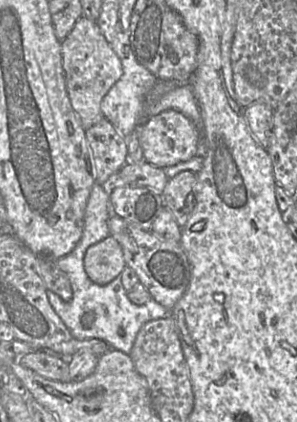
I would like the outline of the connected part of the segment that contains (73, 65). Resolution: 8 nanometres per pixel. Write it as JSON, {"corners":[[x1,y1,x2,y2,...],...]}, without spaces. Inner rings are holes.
{"corners":[[80,17,69,35,61,41,66,89,73,109,86,129,104,118,101,102,123,74,122,63,100,31,96,21]]}

